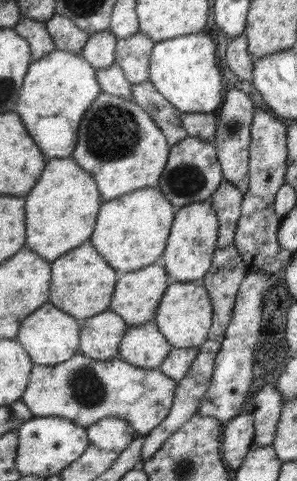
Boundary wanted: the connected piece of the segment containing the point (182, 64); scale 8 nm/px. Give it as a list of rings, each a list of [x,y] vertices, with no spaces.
[[[189,34],[156,42],[150,59],[150,80],[155,84],[155,88],[181,112],[212,113],[222,107],[221,103],[225,101],[223,75],[217,65],[217,45],[207,34]]]

